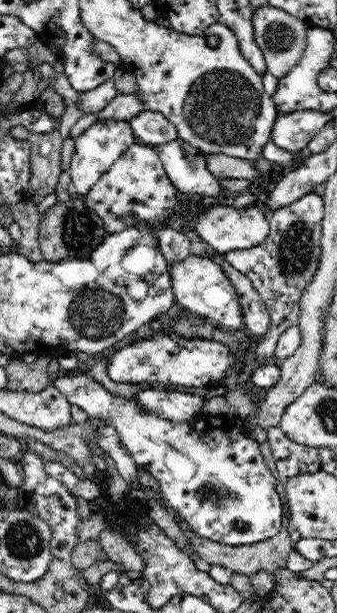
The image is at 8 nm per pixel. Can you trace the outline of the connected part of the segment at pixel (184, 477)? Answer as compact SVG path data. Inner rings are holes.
M86 370L79 375L68 374L53 379L53 385L65 396L67 402L79 406L89 418L103 420L120 436L121 444L128 446L135 464L146 466L160 484L159 491L164 494L167 505L176 510L189 527L200 537L238 547L262 542L278 534L282 528L282 486L266 466L259 443L248 438L247 422L232 415L209 416L198 413L187 421L164 419L154 412L138 405L136 396L122 396L110 393L102 383L98 383Z

